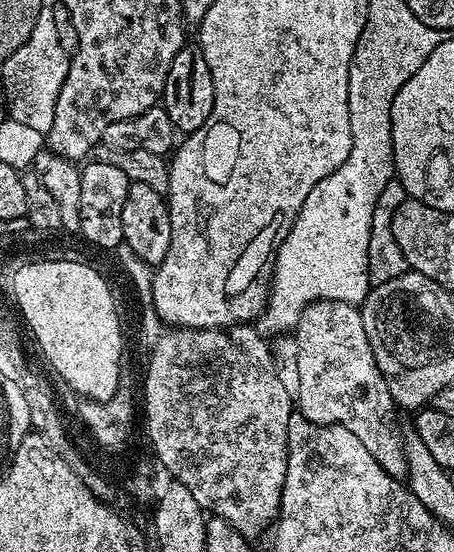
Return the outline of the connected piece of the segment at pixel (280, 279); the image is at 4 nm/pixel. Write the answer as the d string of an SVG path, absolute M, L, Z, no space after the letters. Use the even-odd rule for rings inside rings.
M369 20L365 21L357 49L353 49L353 61L349 65L349 157L345 157L342 165L329 173L329 177L317 181L317 185L309 189L309 197L305 197L301 213L297 213L289 233L273 256L271 285L261 316L262 330L268 336L275 335L278 331L290 332L298 325L304 309L318 299L345 301L356 305L366 301L373 286L369 277L369 233L373 229L373 209L377 209L381 189L385 189L387 182L396 178L391 132L393 97L397 97L397 89L401 89L401 85L405 85L405 81L409 81L409 77L413 77L413 73L421 69L424 59L424 55L405 55L403 39L383 39L383 29L375 29L375 25L371 25Z

